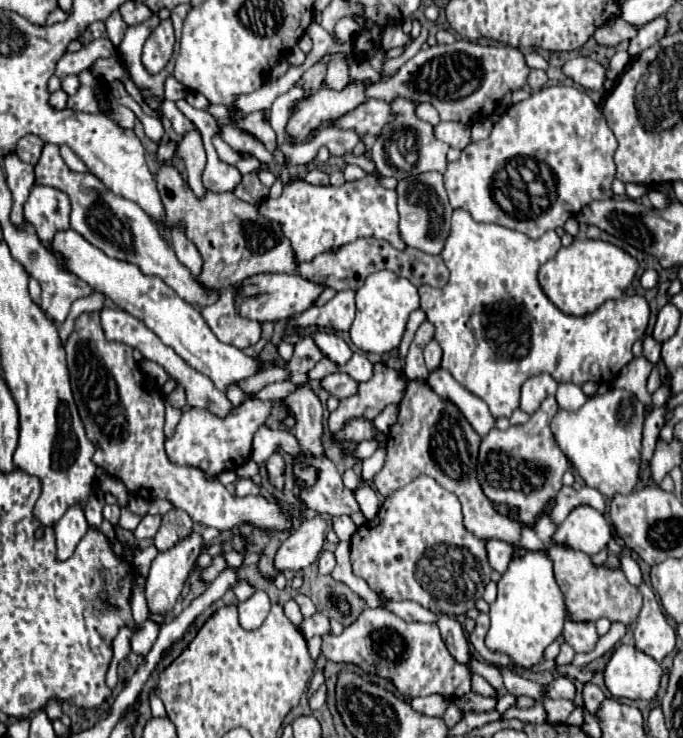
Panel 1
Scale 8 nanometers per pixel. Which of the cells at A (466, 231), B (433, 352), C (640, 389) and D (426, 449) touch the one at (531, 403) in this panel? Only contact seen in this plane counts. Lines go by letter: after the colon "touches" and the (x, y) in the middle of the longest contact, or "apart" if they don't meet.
A: touches (534, 375)
B: apart
C: apart
D: apart

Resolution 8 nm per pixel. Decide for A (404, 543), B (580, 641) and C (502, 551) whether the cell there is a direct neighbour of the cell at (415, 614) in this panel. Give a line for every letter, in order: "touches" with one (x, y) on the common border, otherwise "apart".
A: touches (408, 599)
B: apart
C: apart

